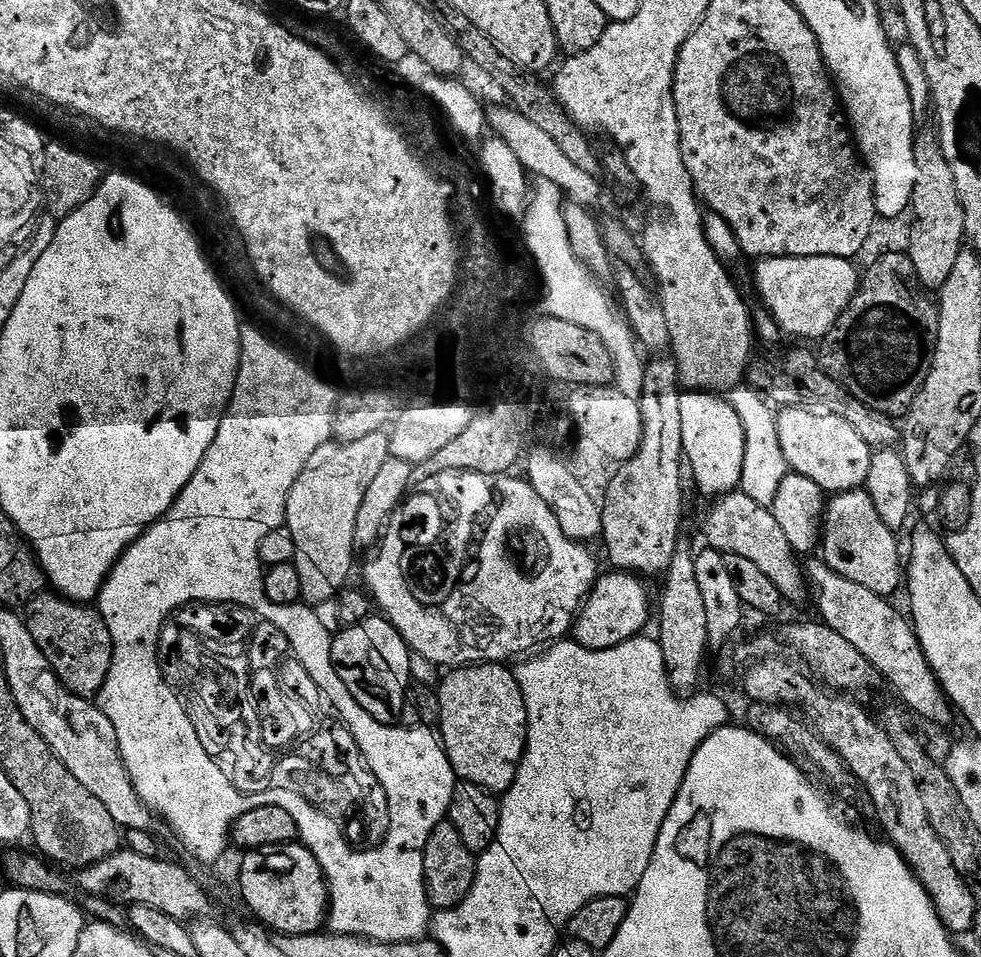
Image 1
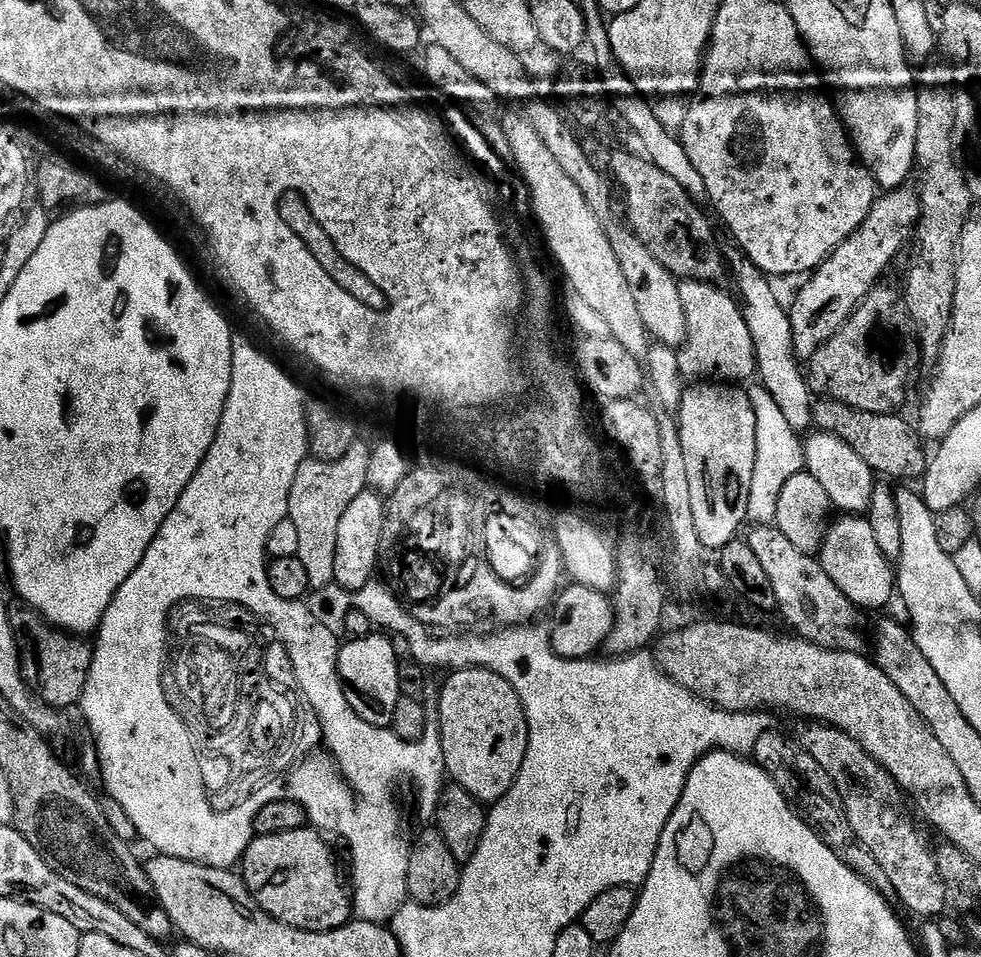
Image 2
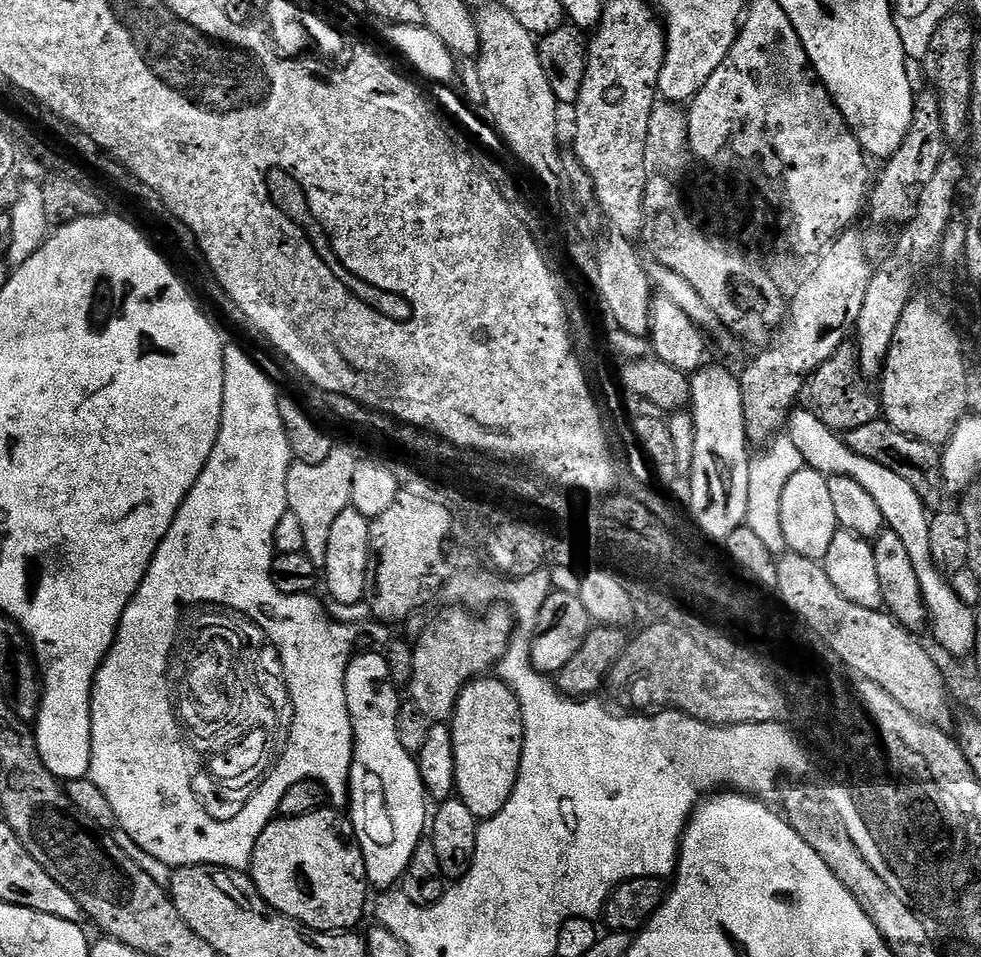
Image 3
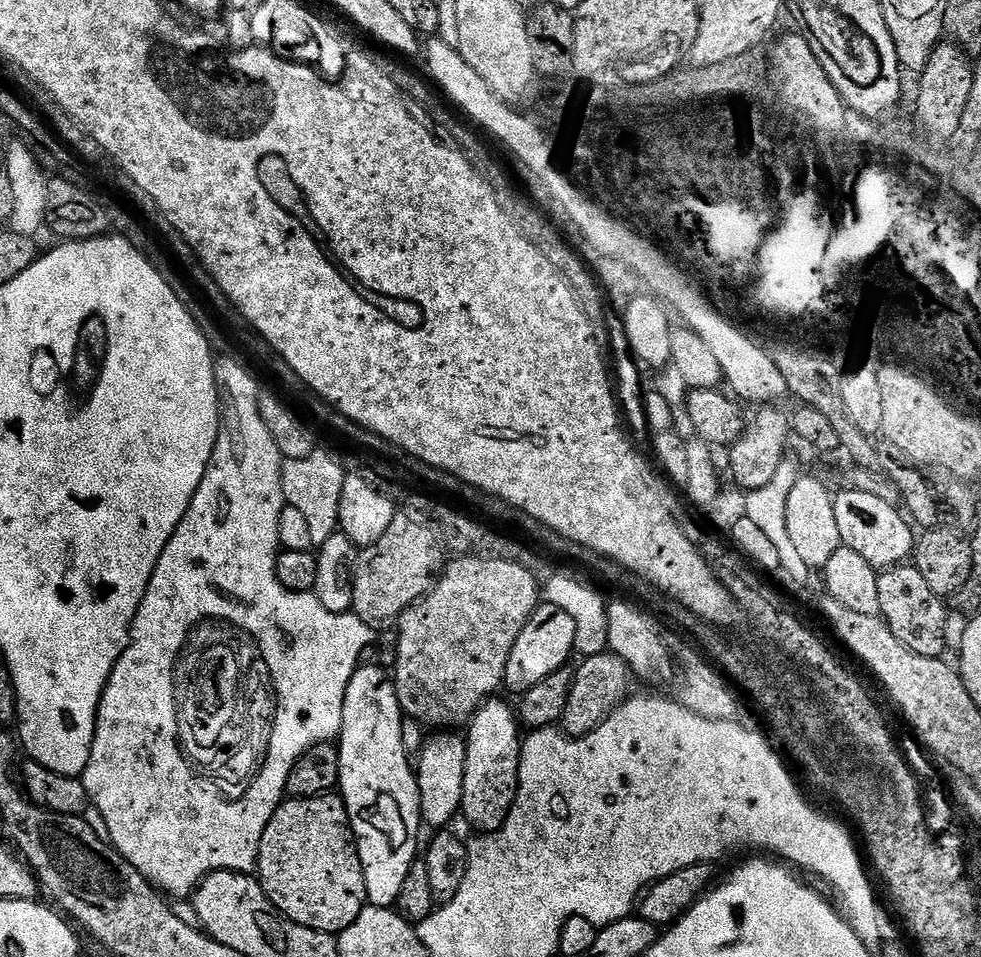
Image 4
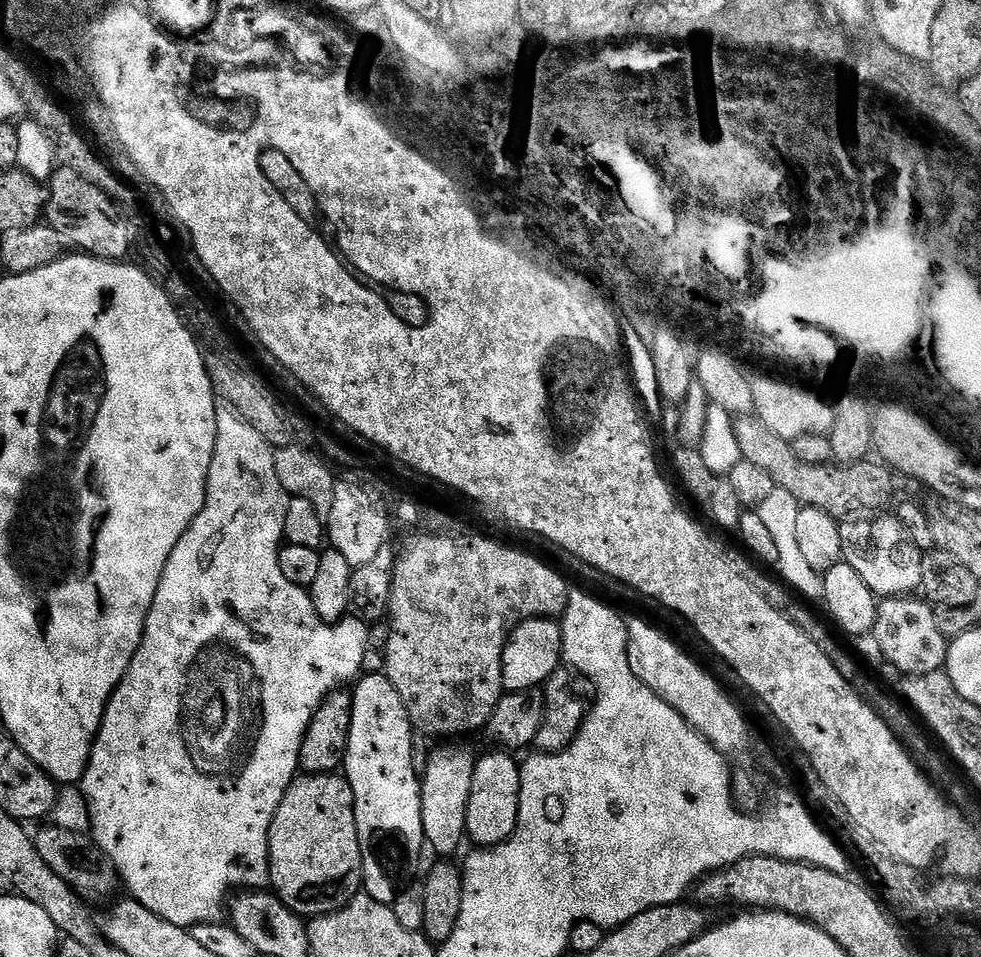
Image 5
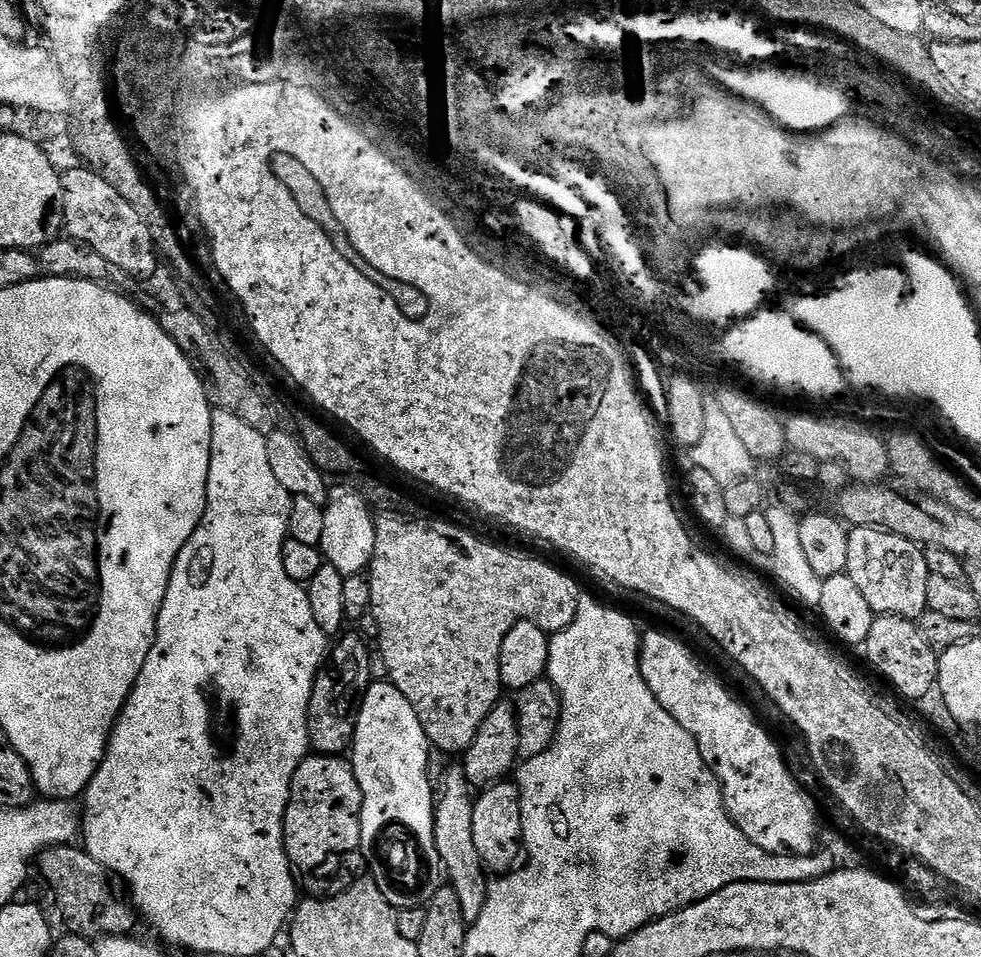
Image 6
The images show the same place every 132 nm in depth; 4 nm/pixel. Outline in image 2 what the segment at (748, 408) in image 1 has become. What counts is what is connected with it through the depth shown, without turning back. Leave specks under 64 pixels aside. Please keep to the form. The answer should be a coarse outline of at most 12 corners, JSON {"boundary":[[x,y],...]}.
{"boundary":[[756,382],[748,520],[775,525],[778,498],[805,471],[804,440]]}

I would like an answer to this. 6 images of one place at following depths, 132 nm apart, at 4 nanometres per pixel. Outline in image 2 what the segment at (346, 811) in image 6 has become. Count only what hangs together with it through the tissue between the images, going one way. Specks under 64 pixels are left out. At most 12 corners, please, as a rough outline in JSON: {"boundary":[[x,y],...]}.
{"boundary":[[315,827],[256,836],[242,879],[278,922],[329,932],[354,916]]}

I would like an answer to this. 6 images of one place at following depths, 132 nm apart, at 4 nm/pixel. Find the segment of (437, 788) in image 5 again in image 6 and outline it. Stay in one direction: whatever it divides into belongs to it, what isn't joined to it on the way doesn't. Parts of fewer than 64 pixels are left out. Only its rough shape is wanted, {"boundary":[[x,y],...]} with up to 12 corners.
{"boundary":[[461,767],[437,797],[434,842],[470,926],[488,876],[474,845],[472,788]]}

